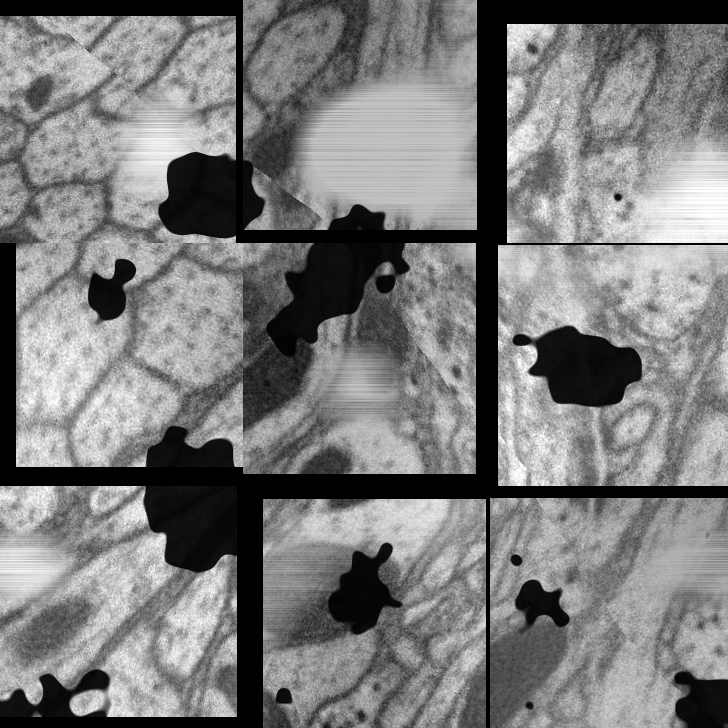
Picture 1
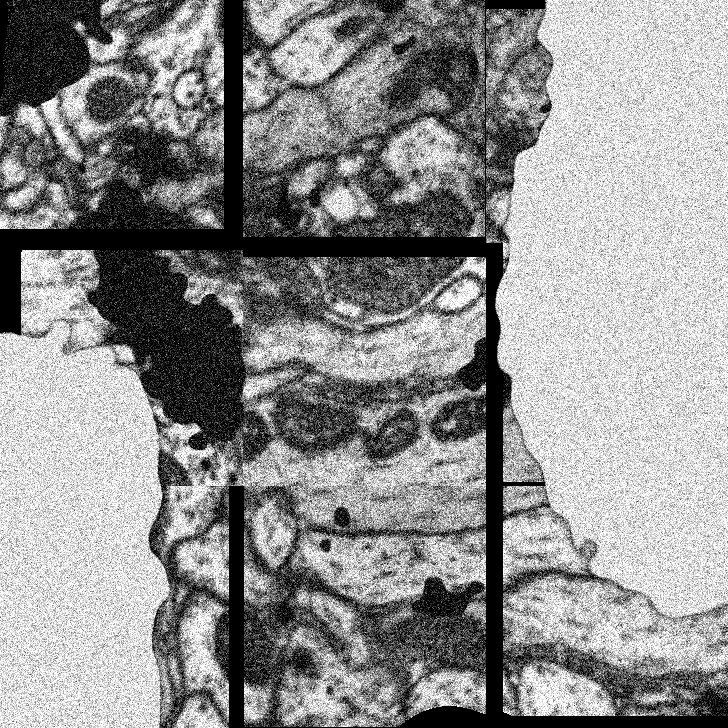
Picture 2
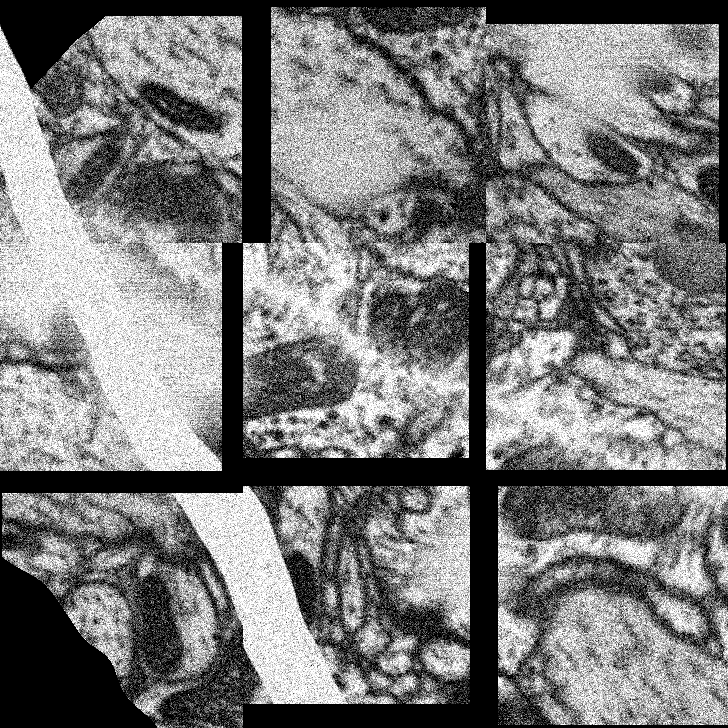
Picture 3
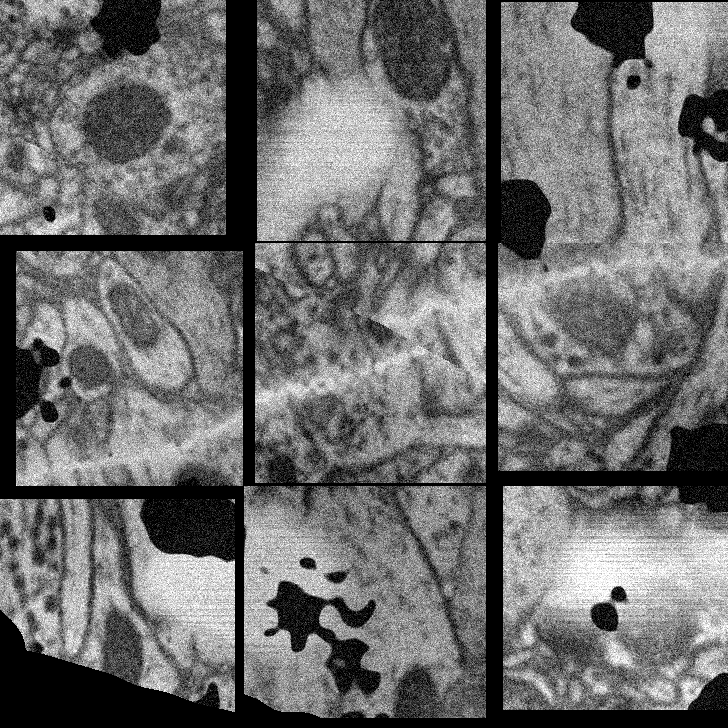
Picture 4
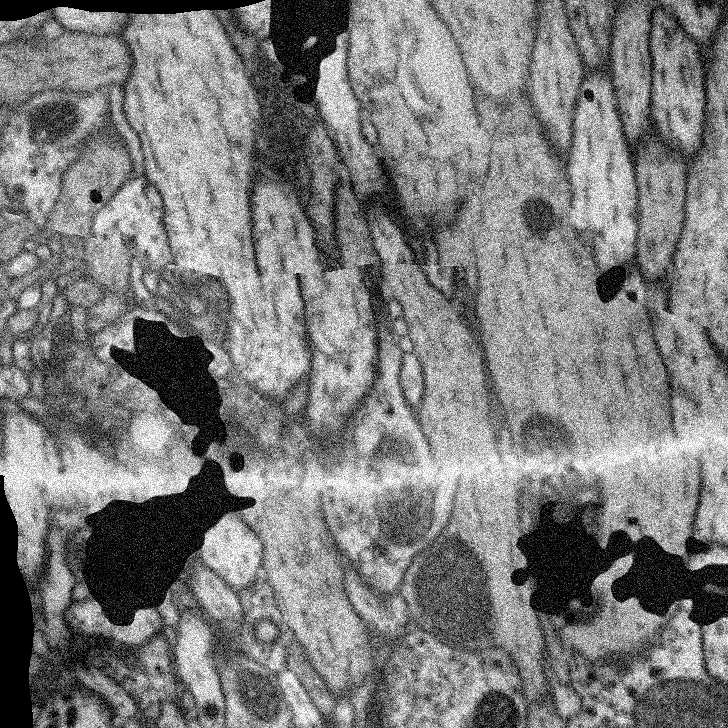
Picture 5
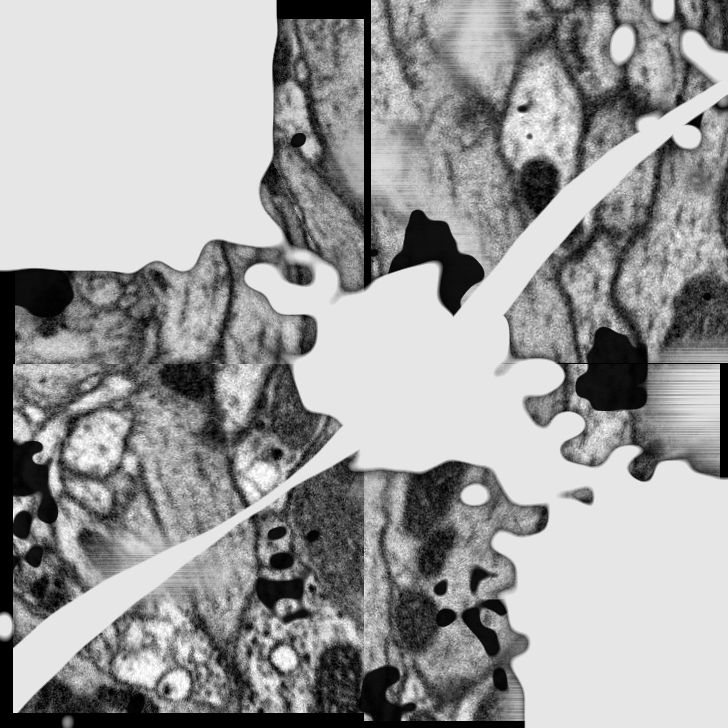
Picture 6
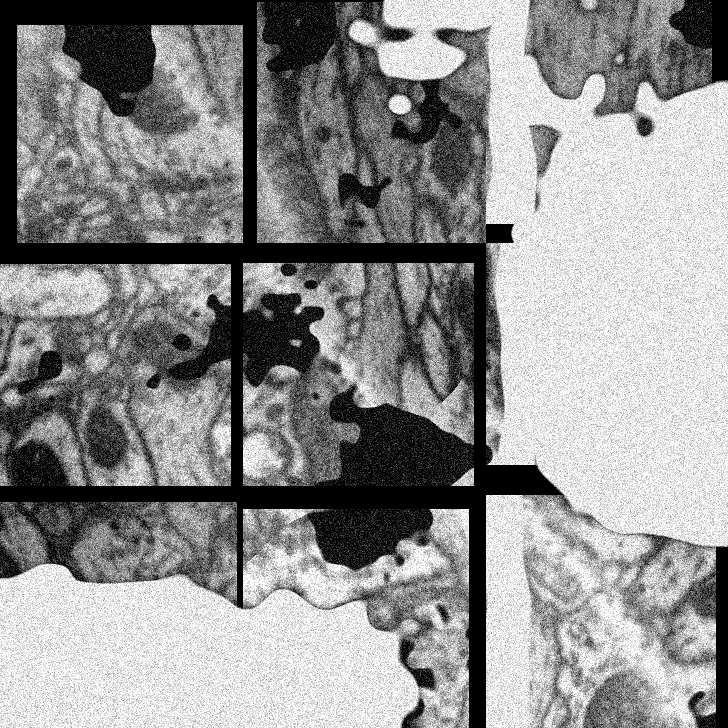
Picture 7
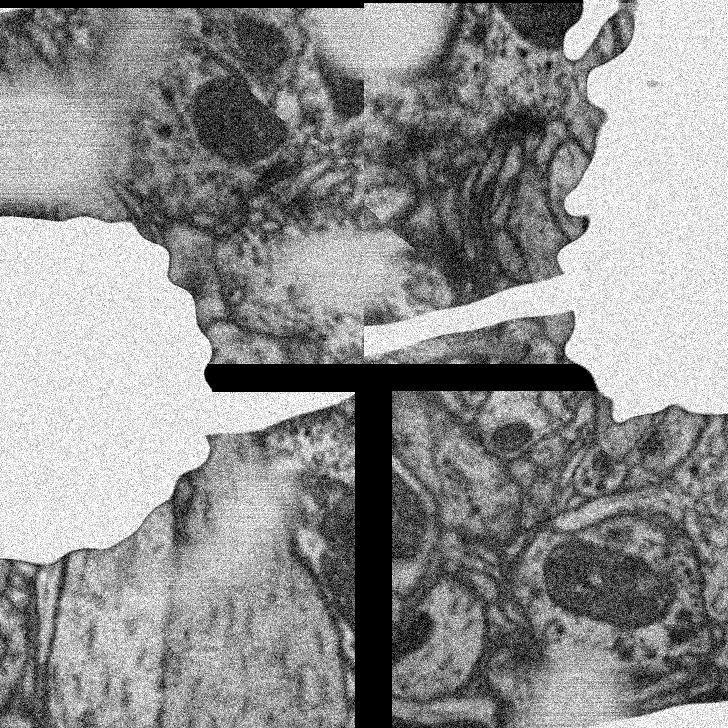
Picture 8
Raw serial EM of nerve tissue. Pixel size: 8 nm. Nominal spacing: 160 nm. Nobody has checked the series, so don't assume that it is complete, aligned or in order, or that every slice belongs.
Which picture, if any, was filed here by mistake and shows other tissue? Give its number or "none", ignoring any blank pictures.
1

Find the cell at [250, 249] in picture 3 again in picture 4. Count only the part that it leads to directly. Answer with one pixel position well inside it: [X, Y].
[433, 495]

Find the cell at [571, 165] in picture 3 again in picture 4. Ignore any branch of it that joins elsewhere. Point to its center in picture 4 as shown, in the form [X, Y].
[162, 359]

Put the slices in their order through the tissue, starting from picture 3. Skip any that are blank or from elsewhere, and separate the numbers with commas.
3, 8, 4, 7, 2, 5, 6

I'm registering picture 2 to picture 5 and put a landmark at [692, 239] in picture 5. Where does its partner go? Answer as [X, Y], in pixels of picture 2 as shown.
[603, 588]

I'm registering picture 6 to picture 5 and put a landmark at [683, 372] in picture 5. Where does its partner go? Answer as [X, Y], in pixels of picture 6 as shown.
[596, 288]

